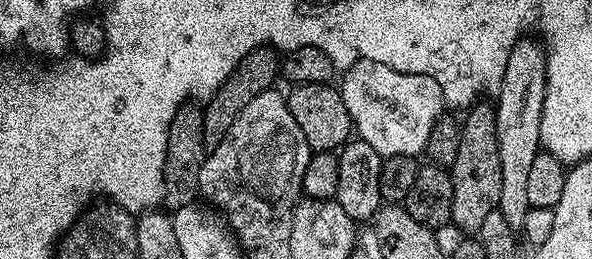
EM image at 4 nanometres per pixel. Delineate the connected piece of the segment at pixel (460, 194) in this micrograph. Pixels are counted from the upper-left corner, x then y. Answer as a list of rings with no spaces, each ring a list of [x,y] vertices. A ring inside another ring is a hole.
[[[476,103],[466,113],[468,116],[462,117],[457,158],[449,169],[453,182],[453,210],[450,223],[464,228],[467,231],[464,233],[467,234],[478,233],[481,222],[490,211],[498,209],[501,198],[501,158],[497,150],[495,110],[490,103],[482,103]]]

